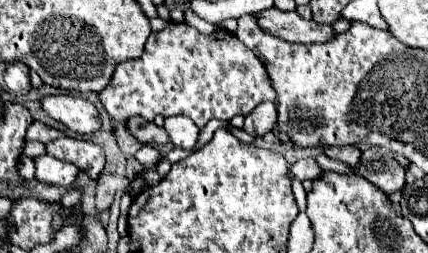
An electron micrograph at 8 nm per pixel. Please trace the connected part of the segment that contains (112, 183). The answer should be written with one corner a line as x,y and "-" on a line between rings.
101,174
97,180
97,210
109,210
113,204
113,196
117,190
132,193
131,181
117,174

